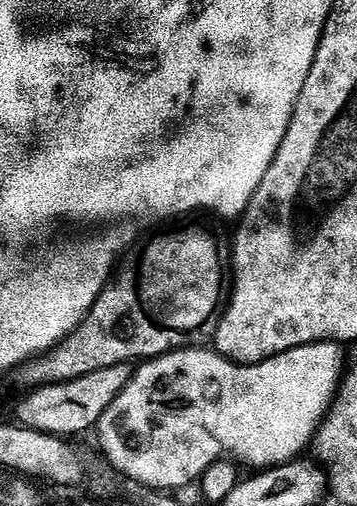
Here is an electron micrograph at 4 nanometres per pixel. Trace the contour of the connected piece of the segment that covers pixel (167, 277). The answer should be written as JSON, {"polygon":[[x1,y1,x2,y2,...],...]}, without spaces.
{"polygon":[[174,230,152,239,142,254,142,271,139,269,136,274,138,287,149,297,150,315,158,318,158,322,166,322,166,326,182,326,182,330,186,330,186,326,198,326,210,310,219,313,224,298,222,262,224,266,224,258,218,255,213,236,202,230]]}

